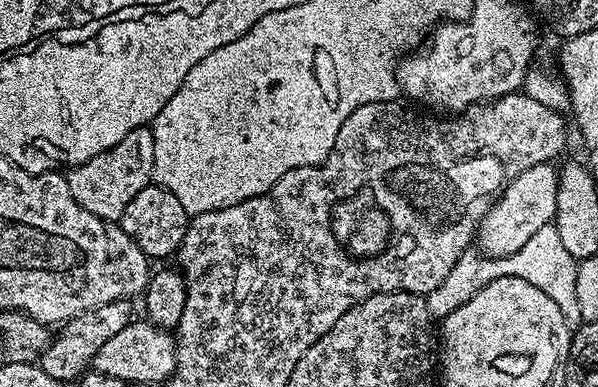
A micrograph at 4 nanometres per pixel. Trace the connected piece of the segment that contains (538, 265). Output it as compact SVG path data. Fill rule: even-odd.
M550 223L539 227L539 231L535 231L535 235L527 239L527 243L518 253L512 257L500 258L499 273L502 277L522 277L535 287L539 287L539 291L543 291L543 295L548 295L558 305L559 311L563 311L565 322L571 327L577 327L582 324L579 299L575 292L577 262L578 258L571 256L567 247L563 247L563 239L559 239L556 224Z

